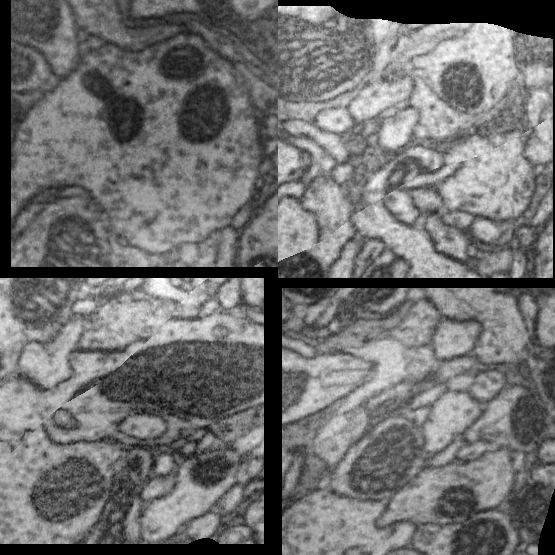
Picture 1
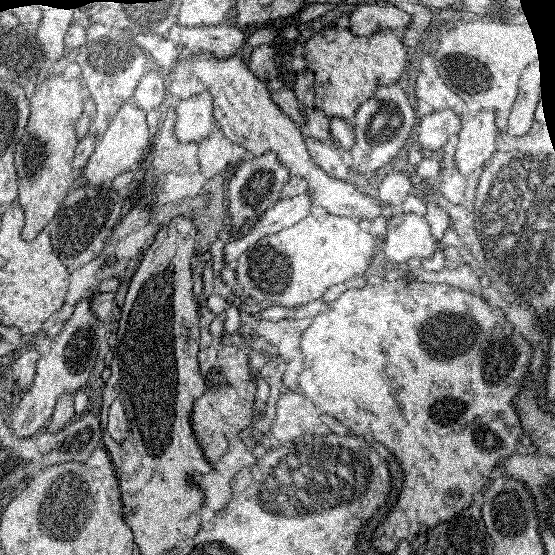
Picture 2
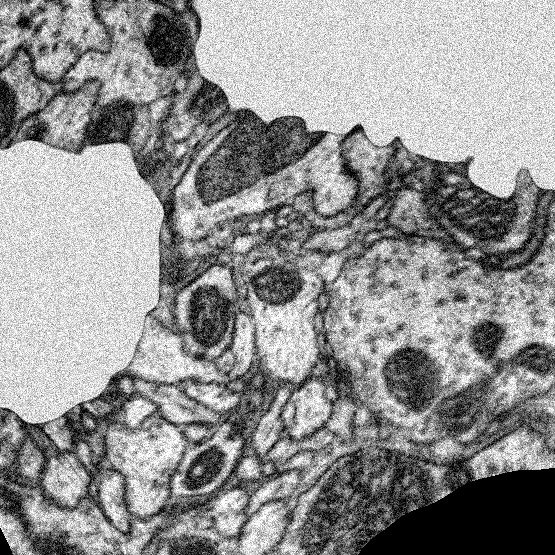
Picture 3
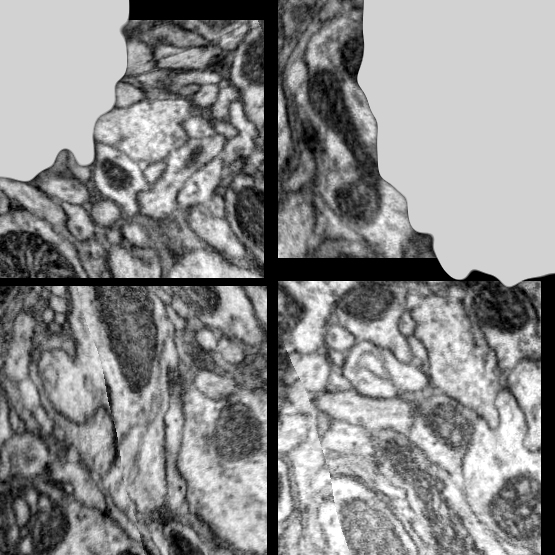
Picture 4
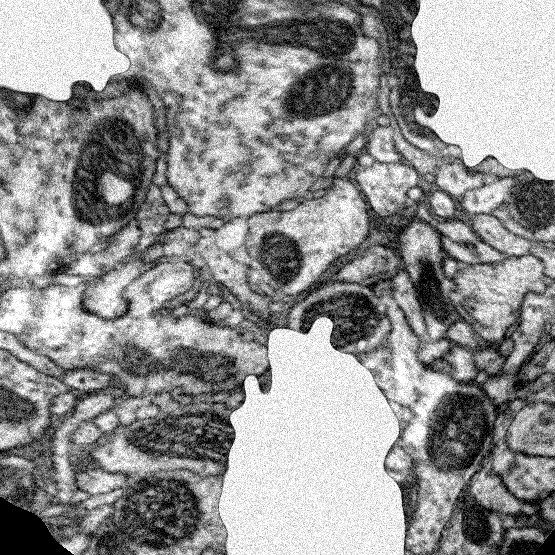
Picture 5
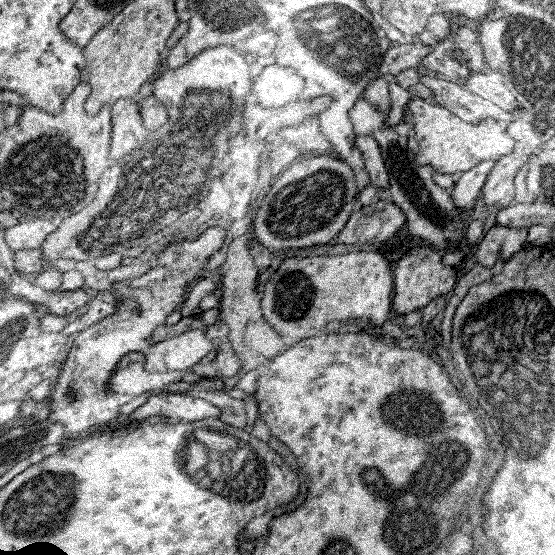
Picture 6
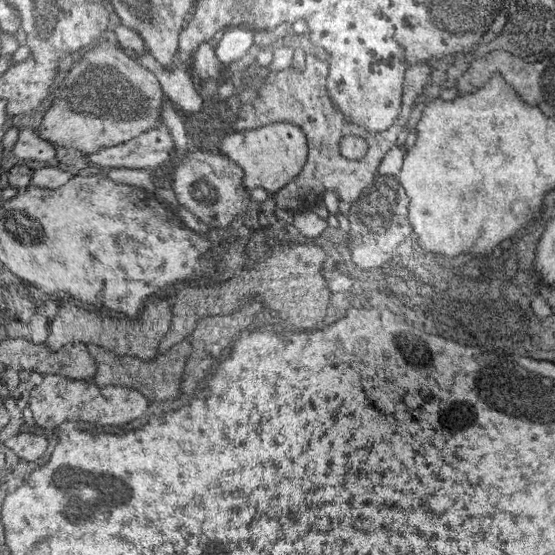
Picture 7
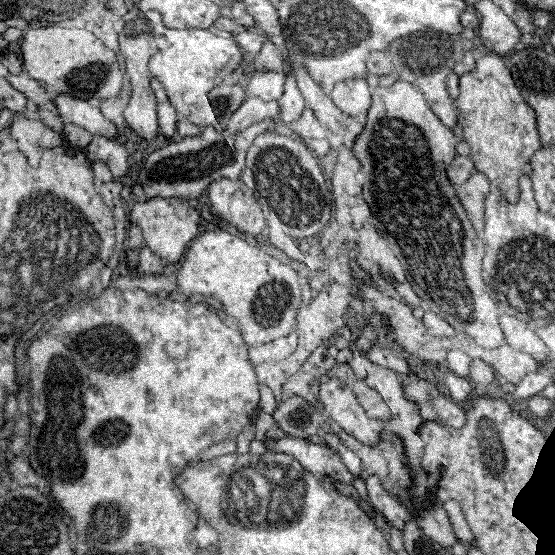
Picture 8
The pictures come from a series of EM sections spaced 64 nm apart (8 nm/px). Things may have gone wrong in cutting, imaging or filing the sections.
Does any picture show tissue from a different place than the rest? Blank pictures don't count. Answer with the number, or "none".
7

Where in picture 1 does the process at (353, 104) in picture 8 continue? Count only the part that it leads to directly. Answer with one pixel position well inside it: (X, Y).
(453, 337)

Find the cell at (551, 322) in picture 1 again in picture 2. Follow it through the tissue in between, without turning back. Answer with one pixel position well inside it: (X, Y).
(202, 7)

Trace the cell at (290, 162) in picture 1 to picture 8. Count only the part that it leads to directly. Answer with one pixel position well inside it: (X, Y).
(167, 230)

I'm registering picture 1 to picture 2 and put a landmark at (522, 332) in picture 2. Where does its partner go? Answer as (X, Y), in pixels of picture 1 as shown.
(210, 38)

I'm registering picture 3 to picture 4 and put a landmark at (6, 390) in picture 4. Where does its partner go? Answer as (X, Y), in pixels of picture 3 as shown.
(362, 239)

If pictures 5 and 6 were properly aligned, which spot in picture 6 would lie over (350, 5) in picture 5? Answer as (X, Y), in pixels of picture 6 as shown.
(485, 474)

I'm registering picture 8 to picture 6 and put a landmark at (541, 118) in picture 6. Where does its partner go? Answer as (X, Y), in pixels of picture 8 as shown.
(133, 21)

